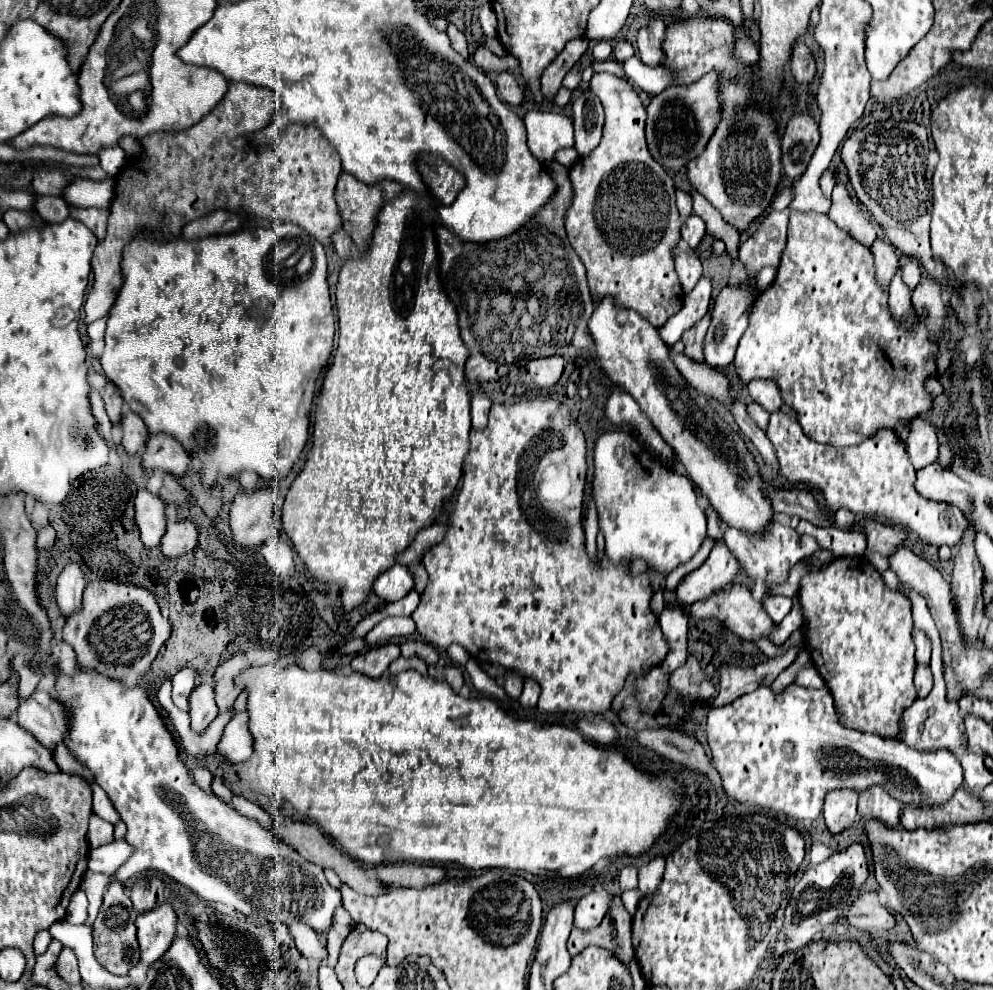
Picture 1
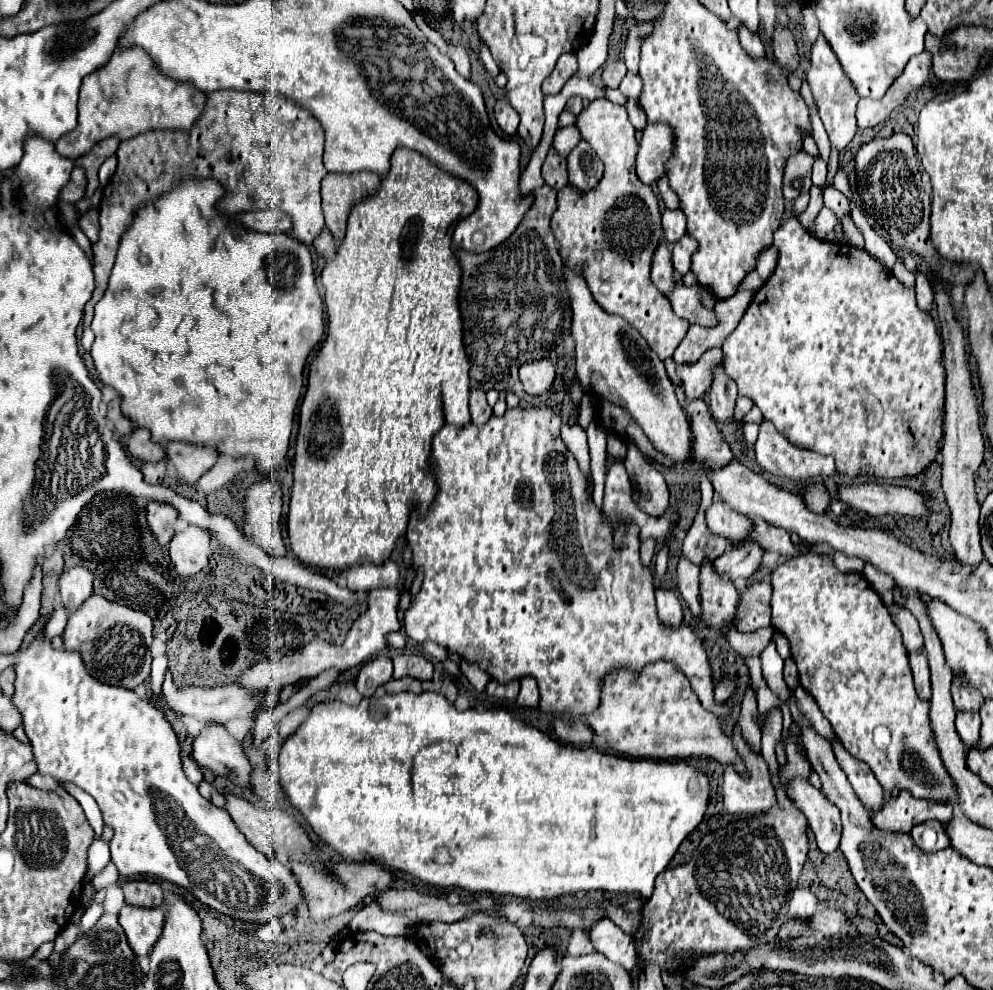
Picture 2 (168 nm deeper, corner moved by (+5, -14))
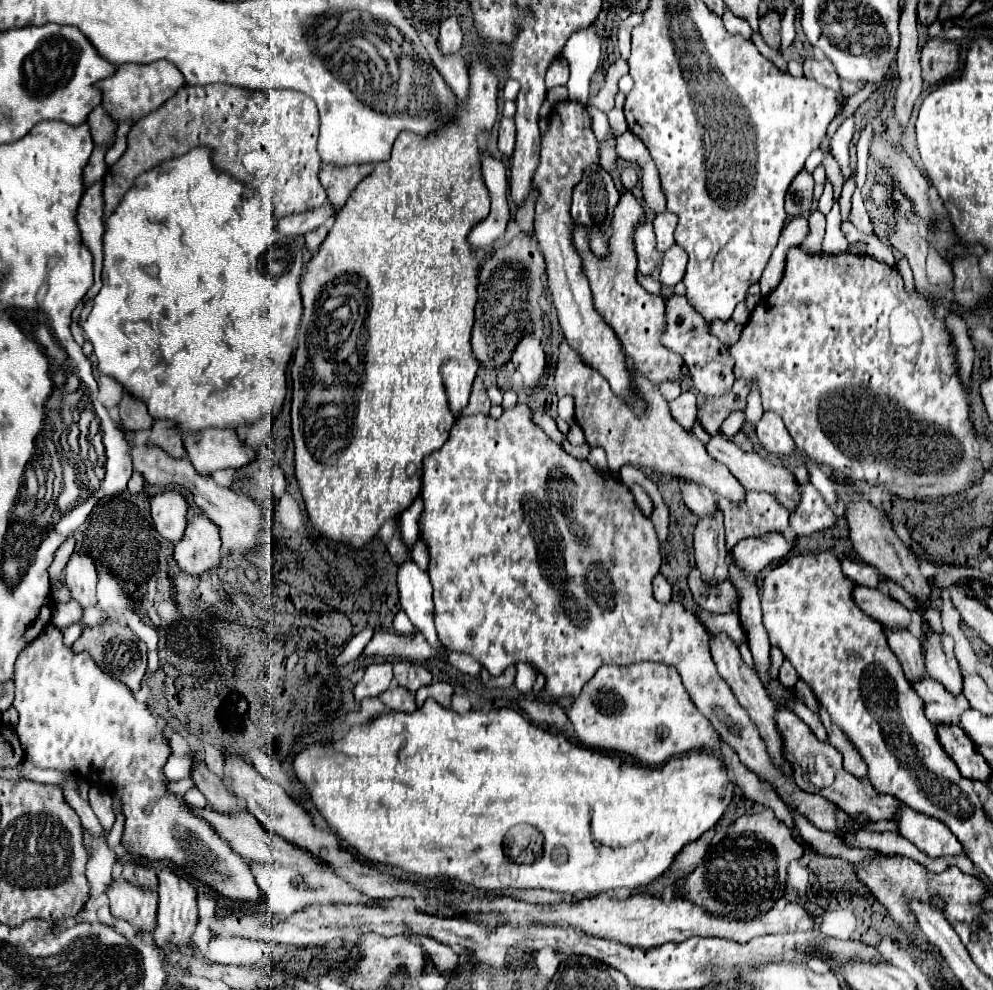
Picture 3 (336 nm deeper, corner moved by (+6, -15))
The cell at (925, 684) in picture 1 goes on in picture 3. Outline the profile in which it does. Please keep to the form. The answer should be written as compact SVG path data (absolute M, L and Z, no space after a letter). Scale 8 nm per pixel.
M912 613L912 621L909 628L902 631L888 631L884 629L888 637L888 645L896 653L896 657L902 663L904 675L910 683L920 681L926 673L926 661L924 661L924 649L922 649L921 617Z

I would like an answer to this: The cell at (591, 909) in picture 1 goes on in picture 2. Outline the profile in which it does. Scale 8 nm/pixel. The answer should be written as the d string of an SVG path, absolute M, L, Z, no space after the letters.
M609 918L599 920L589 932L595 948L605 954L609 960L621 964L627 972L637 964L635 940L629 938L619 926L613 926Z

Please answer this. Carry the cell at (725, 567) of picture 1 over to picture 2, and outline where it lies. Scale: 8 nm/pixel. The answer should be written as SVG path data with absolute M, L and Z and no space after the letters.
M747 542L745 546L735 546L733 550L713 560L713 566L717 568L717 572L727 574L733 582L739 578L747 580L753 572L759 570L763 554L765 548L757 546L757 542Z

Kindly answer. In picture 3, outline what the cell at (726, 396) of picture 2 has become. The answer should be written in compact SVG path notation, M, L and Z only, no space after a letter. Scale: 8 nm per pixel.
M672 295L666 301L666 333L662 337L662 343L682 355L684 363L690 369L690 377L696 389L700 389L704 397L724 397L730 393L734 375L728 347L724 347L720 339L708 333L708 327L704 327L704 319L694 311L694 307L686 301L686 297Z

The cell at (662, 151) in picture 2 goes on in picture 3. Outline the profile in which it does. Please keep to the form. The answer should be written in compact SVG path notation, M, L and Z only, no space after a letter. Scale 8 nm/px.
M630 165L630 167L626 167L626 169L622 171L622 187L624 187L624 189L632 189L632 187L638 183L638 179L640 179L638 167Z

